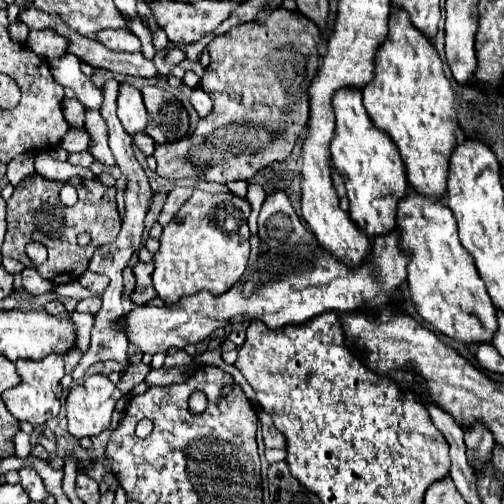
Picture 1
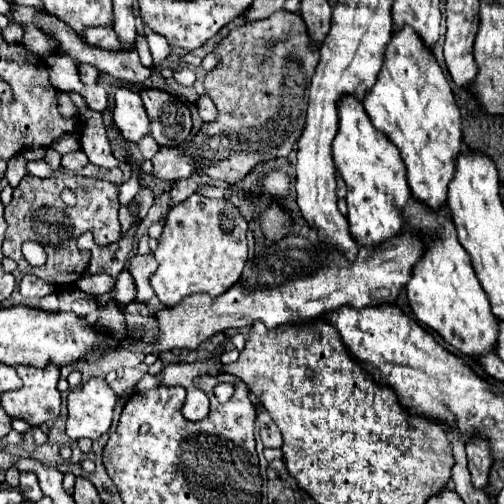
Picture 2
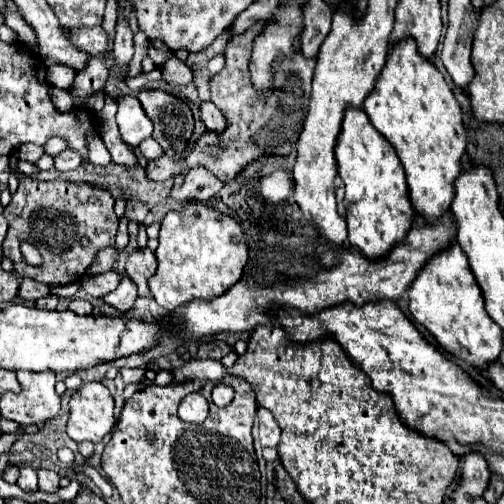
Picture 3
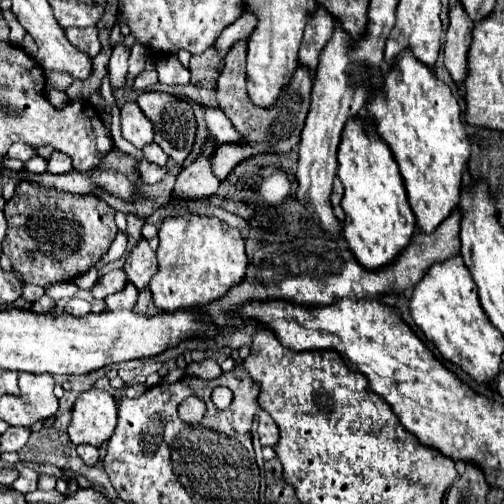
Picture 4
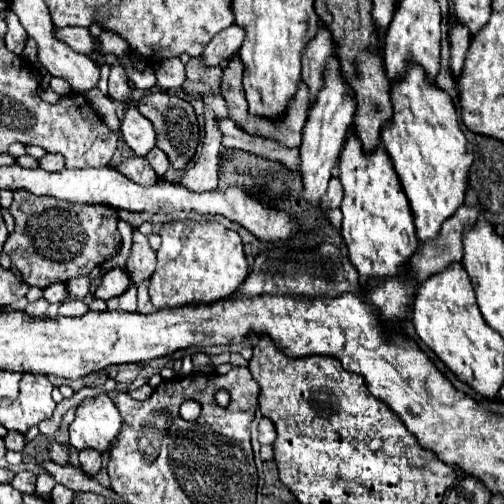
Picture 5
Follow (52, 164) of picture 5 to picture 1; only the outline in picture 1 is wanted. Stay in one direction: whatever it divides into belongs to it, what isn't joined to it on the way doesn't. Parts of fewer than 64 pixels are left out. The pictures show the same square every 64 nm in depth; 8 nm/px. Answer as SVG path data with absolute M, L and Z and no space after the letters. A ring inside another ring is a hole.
M76 152L76 154L70 154L68 156L68 162L72 166L84 166L84 168L88 168L94 162L94 158L88 152Z

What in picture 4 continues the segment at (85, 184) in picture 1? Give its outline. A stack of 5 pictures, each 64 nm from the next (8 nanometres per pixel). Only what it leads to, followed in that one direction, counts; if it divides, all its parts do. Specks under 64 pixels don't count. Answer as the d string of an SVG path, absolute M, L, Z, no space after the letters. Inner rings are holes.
M18 184L14 198L4 208L8 220L8 236L4 240L4 254L12 260L14 270L26 284L50 286L56 282L72 282L74 278L88 272L110 248L118 234L114 222L114 210L96 196L64 196L64 192L36 192L32 184Z

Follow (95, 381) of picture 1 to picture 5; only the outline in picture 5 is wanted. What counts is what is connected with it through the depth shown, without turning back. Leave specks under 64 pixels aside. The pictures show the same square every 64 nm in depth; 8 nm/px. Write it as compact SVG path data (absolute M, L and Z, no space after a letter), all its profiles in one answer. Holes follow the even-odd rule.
M108 394L86 398L78 410L76 420L70 424L70 444L76 450L92 448L108 452L122 428L122 416Z

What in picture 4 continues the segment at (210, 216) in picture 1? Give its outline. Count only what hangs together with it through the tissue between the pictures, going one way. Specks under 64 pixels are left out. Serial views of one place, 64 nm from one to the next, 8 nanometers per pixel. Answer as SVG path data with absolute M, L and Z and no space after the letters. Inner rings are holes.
M184 214L164 218L158 238L158 272L150 280L150 292L154 306L160 310L174 312L206 306L244 280L248 258L238 230L222 230L216 220L208 222L208 218Z

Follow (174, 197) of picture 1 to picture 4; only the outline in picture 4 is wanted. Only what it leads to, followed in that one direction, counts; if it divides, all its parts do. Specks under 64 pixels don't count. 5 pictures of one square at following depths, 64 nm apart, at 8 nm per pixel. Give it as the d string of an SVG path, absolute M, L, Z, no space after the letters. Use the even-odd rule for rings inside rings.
M208 134L208 140L202 148L200 160L194 160L188 168L184 168L176 178L176 192L188 198L204 198L216 194L221 181L216 178L210 166L210 156L216 148L216 140Z

